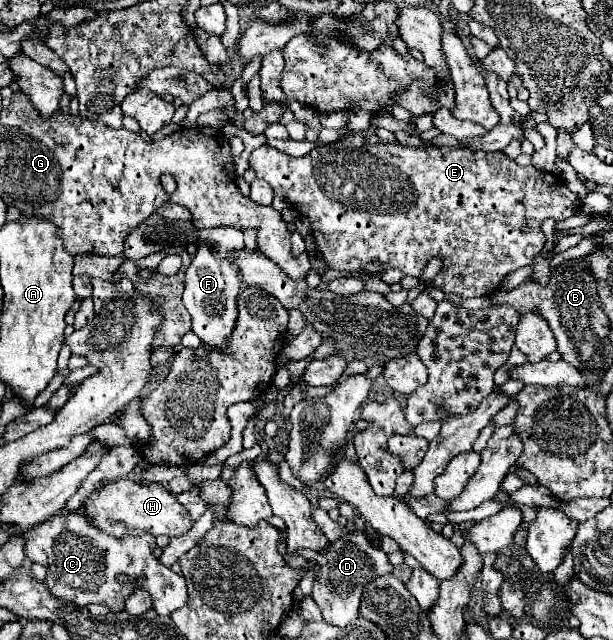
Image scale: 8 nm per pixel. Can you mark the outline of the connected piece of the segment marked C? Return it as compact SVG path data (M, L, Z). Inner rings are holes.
M83 509L75 513L53 515L45 523L23 533L27 539L27 557L33 563L47 567L47 587L51 595L57 599L73 601L79 607L87 607L91 603L107 605L113 613L124 610L125 597L133 591L133 583L139 583L141 589L151 593L155 613L171 615L175 609L187 603L187 587L183 575L173 573L165 567L155 555L155 537L145 533L141 537L111 537L97 527L85 515ZM127 575L129 585L123 585L117 577Z

